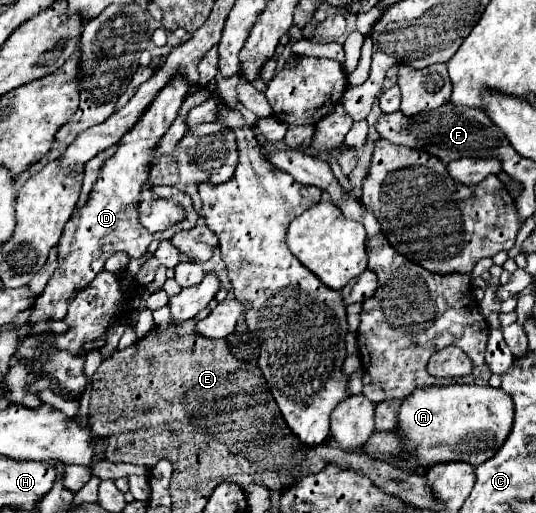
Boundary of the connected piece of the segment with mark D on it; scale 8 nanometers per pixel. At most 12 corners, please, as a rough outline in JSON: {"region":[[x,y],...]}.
{"region":[[177,73],[103,163],[59,239],[31,333],[65,317],[107,257],[147,253],[137,203],[187,93]]}

